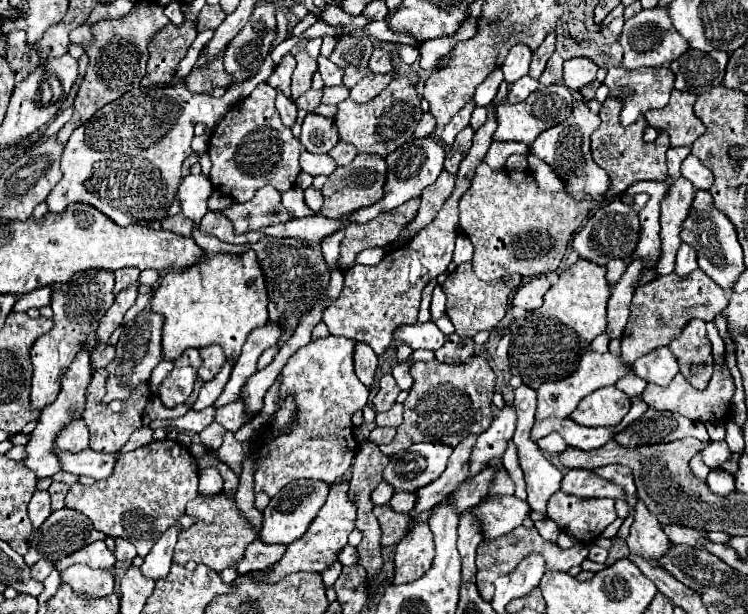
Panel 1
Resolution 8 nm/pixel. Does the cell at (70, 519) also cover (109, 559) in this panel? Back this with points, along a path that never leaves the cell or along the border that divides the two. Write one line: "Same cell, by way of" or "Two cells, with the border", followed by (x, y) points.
Two cells, with the border (56, 564), (61, 558), (73, 554), (73, 552), (93, 542), (105, 541)

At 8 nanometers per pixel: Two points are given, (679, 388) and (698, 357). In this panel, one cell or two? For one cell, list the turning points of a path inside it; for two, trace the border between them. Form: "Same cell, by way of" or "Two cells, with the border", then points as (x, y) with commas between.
Two cells, with the border (680, 371), (691, 386), (704, 390), (713, 375), (714, 361)

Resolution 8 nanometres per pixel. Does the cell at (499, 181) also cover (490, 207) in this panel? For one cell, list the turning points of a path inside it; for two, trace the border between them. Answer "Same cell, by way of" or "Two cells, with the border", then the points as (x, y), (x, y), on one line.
Same cell, by way of (489, 194)

